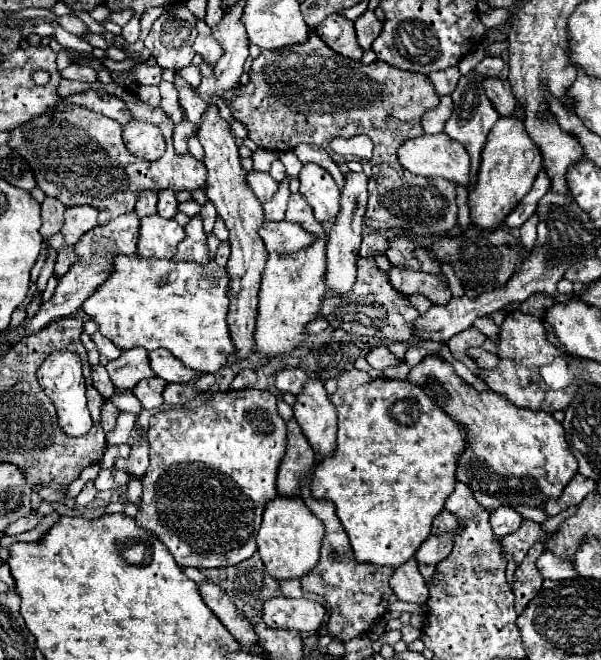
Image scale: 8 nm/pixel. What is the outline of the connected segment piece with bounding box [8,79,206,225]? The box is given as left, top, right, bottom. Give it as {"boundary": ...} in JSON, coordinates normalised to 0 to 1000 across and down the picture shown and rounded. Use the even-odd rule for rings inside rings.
{"boundary":[[[103,120],[97,141],[97,159],[90,165],[80,165],[73,174],[47,183],[43,189],[30,192],[20,198],[17,223],[27,226],[40,241],[47,241],[63,283],[80,295],[97,305],[103,305],[110,314],[120,311],[153,311],[166,323],[166,341],[180,341],[176,335],[193,332],[206,323],[223,320],[223,308],[230,295],[243,286],[256,286],[260,292],[273,286],[329,286],[339,283],[343,277],[343,253],[336,250],[319,250],[323,241],[316,232],[296,235],[286,223],[286,198],[290,198],[290,183],[276,174],[270,162],[253,165],[240,153],[233,153],[220,138],[186,126],[186,129],[170,129],[166,123],[153,129],[160,135],[173,135],[176,141],[200,147],[210,159],[213,168],[220,171],[220,180],[226,183],[256,183],[266,195],[276,195],[276,232],[256,244],[256,247],[240,247],[236,241],[223,238],[206,226],[203,214],[203,195],[196,183],[186,183],[183,177],[143,168],[116,153],[110,153],[110,144],[143,138],[146,129],[133,123],[113,123]]]}

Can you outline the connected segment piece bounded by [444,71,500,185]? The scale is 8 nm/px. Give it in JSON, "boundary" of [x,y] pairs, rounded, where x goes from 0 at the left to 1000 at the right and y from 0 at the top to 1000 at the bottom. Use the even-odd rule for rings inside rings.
{"boundary":[[[789,108],[767,115],[759,138],[752,141],[752,150],[755,150],[752,177],[745,180],[745,186],[742,186],[742,192],[739,192],[739,202],[749,205],[755,214],[765,214],[765,217],[779,226],[779,232],[782,232],[782,238],[785,238],[782,280],[789,280],[789,274],[792,274],[792,262],[795,262],[795,250],[799,250],[799,229],[802,229],[802,223],[805,223],[805,217],[809,217],[809,205],[812,205],[812,198],[822,192],[822,186],[829,183],[829,177],[832,177],[829,168],[825,168],[825,165],[819,162],[819,156],[812,153],[804,132],[797,127],[802,126],[802,120],[805,120],[805,117],[802,117],[802,114],[795,114],[794,117]]]}

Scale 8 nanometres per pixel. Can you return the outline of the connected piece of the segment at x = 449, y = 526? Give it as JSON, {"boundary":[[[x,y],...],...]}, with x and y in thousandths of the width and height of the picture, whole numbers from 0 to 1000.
{"boundary":[[[742,771],[722,786],[722,798],[719,798],[719,808],[722,811],[752,811],[762,798],[762,789],[752,777],[745,777]]]}

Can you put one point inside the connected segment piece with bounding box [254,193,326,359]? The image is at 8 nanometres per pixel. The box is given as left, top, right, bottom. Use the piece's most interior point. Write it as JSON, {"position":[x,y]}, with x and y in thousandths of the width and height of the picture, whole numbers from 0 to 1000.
{"position":[486,436]}

